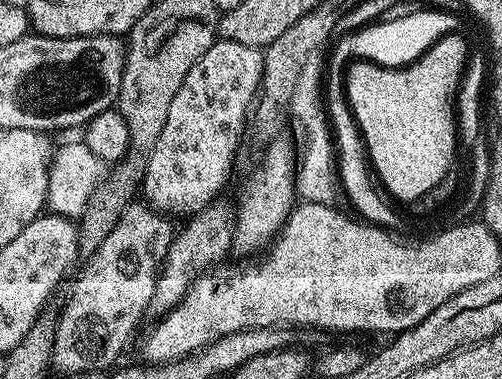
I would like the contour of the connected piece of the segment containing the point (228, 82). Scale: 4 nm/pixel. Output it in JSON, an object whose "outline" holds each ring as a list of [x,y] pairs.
{"outline":[[[220,39],[213,43],[210,49],[206,49],[206,53],[202,53],[200,60],[190,69],[190,73],[186,73],[186,81],[182,81],[178,93],[174,93],[170,113],[166,116],[166,126],[158,136],[158,145],[154,145],[148,158],[142,195],[151,206],[164,213],[181,211],[184,217],[191,217],[221,198],[223,191],[220,190],[227,185],[228,178],[232,175],[232,166],[236,163],[236,150],[240,147],[240,138],[243,137],[244,131],[246,135],[246,124],[258,98],[263,76],[264,52],[261,48]]]}

